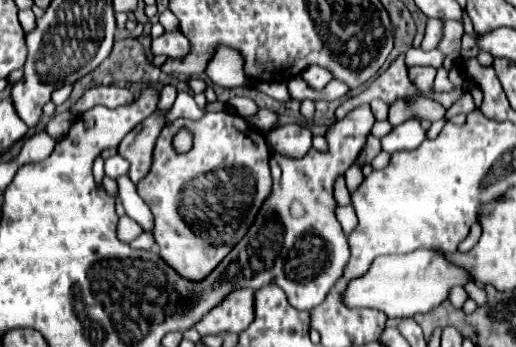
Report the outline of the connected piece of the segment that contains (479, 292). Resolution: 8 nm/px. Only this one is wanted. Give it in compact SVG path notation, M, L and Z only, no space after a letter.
M474 281L466 284L465 289L468 296L472 298L478 306L484 306L487 303L487 296L483 289L479 288Z

